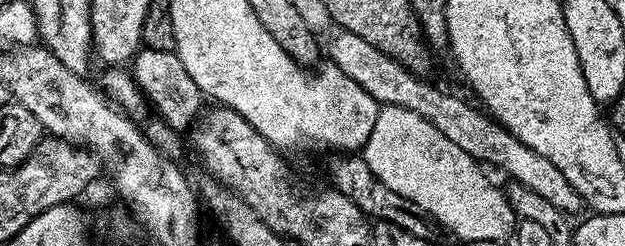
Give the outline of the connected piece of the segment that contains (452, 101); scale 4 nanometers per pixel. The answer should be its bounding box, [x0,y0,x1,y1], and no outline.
[326,29,585,217]

